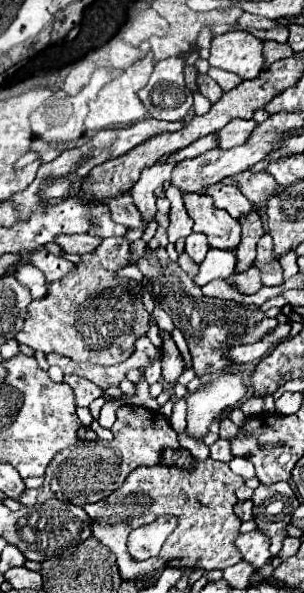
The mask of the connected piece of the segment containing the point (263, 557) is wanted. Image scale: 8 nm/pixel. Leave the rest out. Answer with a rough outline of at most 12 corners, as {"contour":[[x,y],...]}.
{"contour":[[259,529],[237,535],[243,559],[261,569],[271,559],[269,539]]}

